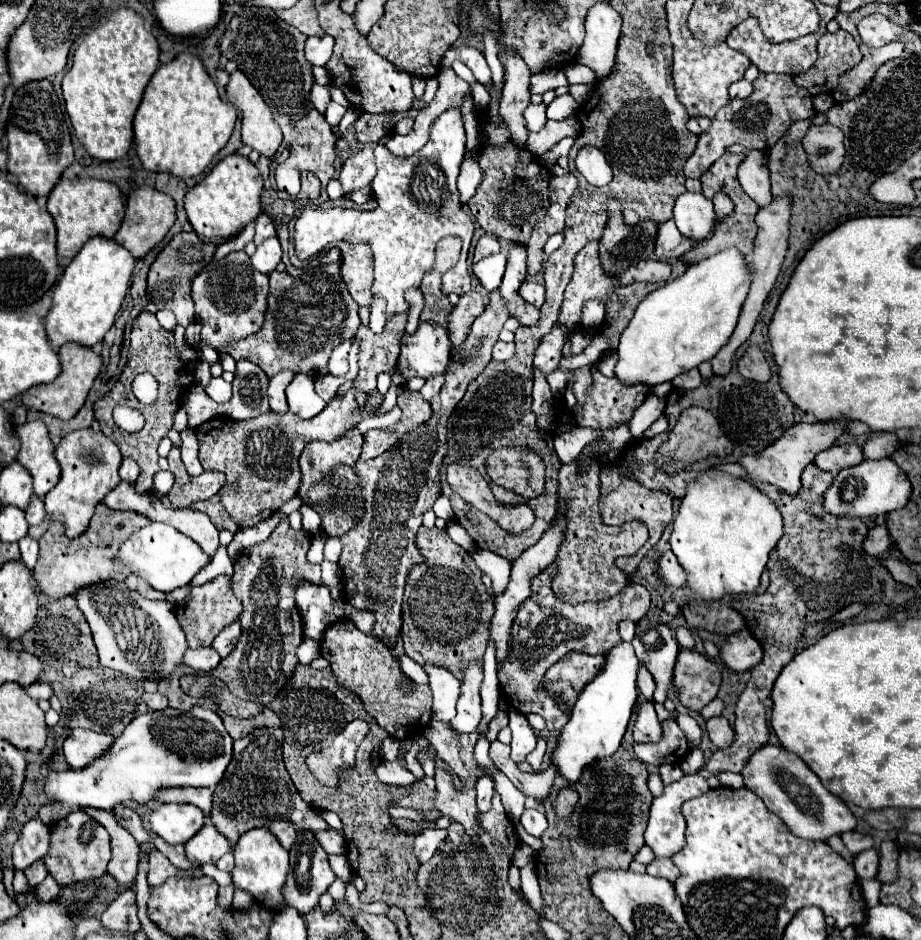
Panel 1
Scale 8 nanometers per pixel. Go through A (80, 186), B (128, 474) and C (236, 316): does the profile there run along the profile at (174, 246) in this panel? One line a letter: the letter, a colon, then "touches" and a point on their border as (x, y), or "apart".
A: apart
B: apart
C: touches (191, 290)

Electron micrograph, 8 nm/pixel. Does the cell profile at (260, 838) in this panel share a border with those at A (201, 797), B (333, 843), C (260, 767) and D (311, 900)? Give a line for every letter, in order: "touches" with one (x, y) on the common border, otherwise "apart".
A: apart
B: apart
C: touches (248, 830)
D: touches (286, 878)

